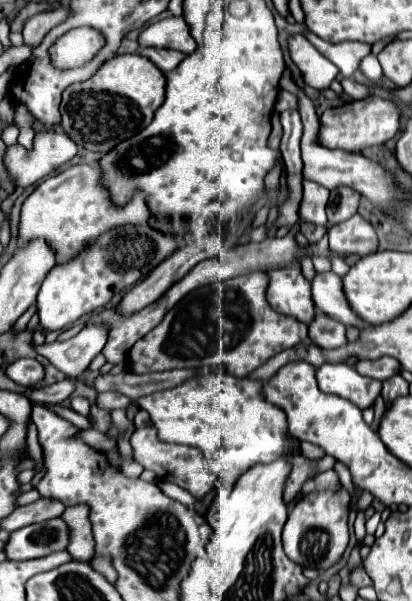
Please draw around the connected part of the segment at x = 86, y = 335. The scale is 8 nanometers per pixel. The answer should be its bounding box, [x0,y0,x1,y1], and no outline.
[34,326,108,378]

